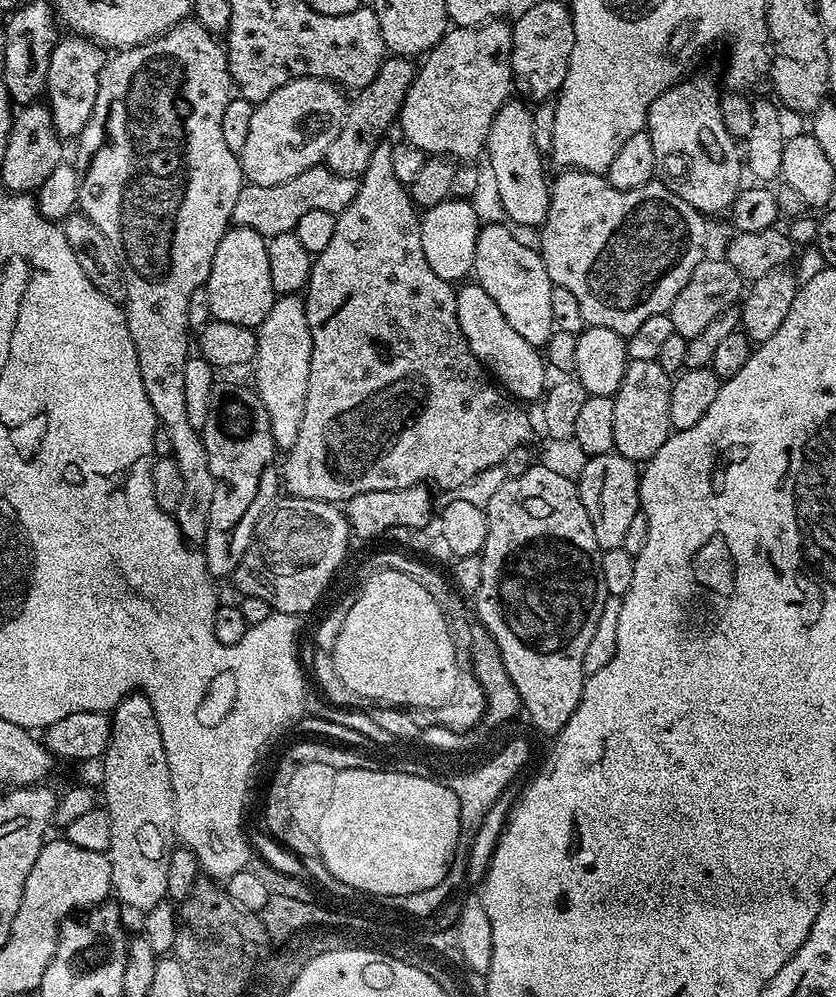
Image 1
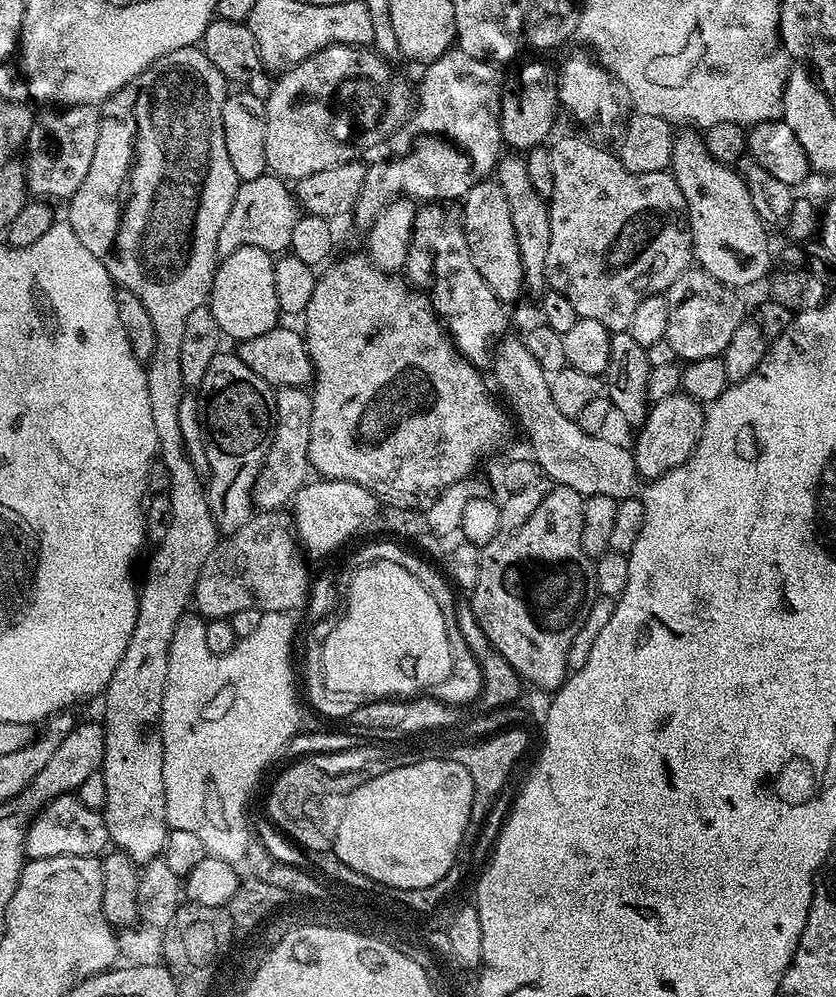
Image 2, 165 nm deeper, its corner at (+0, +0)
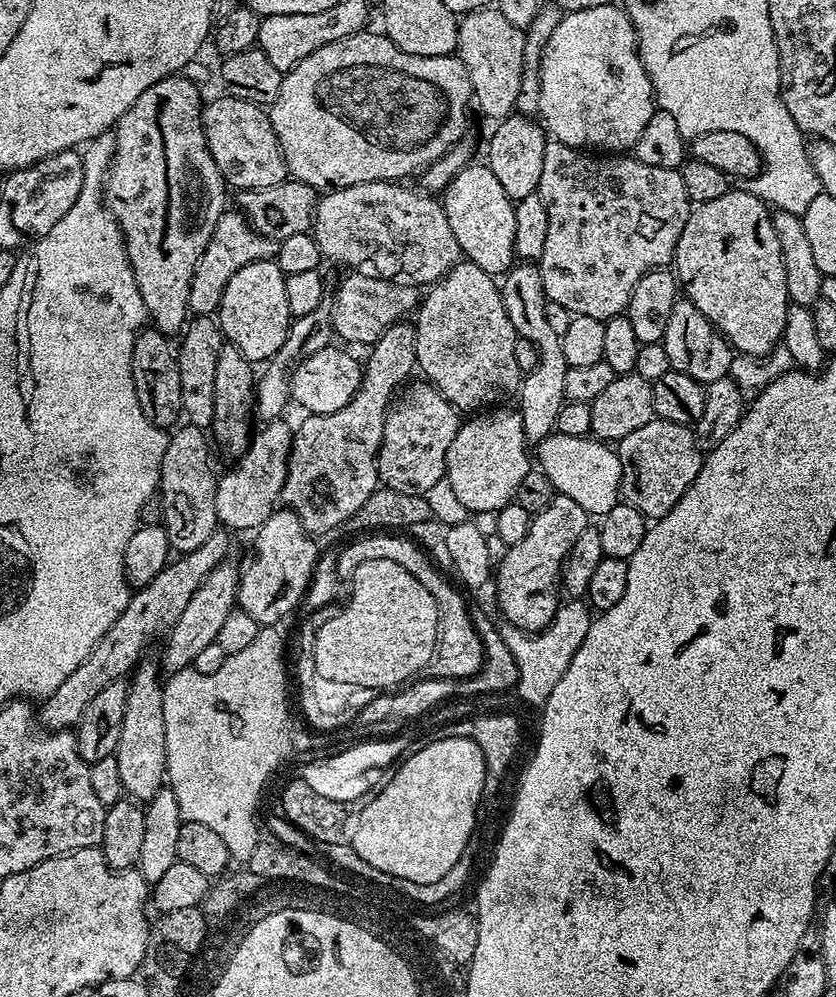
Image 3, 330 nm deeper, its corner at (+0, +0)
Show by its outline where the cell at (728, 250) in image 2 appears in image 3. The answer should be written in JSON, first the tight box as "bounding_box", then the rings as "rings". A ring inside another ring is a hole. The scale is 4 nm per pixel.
{"bounding_box":[674,190,790,356],"rings":[[[729,190],[726,194],[722,194],[722,198],[714,198],[714,202],[697,204],[689,211],[688,221],[682,230],[682,238],[678,238],[674,257],[674,272],[678,277],[678,284],[683,295],[691,304],[698,306],[698,310],[702,310],[702,314],[706,314],[708,321],[725,336],[737,353],[746,355],[765,356],[770,353],[773,348],[781,343],[786,326],[786,312],[790,301],[787,294],[786,273],[783,269],[782,250],[779,248],[778,234],[772,225],[772,215],[773,213],[768,205],[755,196],[752,191],[736,192],[736,190]]]}

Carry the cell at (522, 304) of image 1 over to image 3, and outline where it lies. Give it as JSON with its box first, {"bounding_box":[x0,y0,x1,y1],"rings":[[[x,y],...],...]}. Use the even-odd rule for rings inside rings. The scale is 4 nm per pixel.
{"bounding_box":[442,162,517,278],"rings":[[[469,162],[442,193],[446,219],[457,239],[461,253],[472,263],[496,278],[508,271],[517,259],[514,250],[515,203],[502,190],[498,178],[488,169],[487,163]]]}

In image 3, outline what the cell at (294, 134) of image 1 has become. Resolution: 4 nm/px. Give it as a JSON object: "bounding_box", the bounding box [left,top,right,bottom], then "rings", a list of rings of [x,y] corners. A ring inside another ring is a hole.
{"bounding_box":[270,30,473,190],"rings":[[[365,30],[342,38],[338,42],[330,42],[314,54],[302,58],[289,72],[283,73],[284,81],[278,90],[278,98],[270,106],[270,115],[274,134],[280,143],[280,149],[284,155],[284,161],[288,167],[291,179],[301,180],[317,190],[331,190],[334,188],[346,188],[358,186],[359,183],[378,182],[379,180],[400,182],[403,176],[411,172],[419,173],[421,170],[440,160],[455,145],[465,139],[464,127],[468,124],[468,104],[473,103],[472,83],[466,66],[460,61],[459,55],[451,56],[419,56],[418,54],[406,54],[394,42],[379,31]]]}

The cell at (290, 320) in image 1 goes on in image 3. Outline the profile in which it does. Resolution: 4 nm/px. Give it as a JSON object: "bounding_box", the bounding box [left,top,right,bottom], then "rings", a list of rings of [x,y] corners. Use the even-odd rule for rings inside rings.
{"bounding_box":[214,418,294,530],"rings":[[[284,418],[273,420],[264,426],[261,432],[259,429],[249,439],[248,449],[243,456],[233,463],[236,465],[225,476],[221,475],[217,479],[214,506],[217,521],[225,529],[255,530],[261,528],[266,518],[270,518],[270,514],[277,511],[284,494],[284,483],[288,473],[288,455],[292,449],[294,435],[293,429],[291,427],[288,429],[286,421],[287,419]]]}

